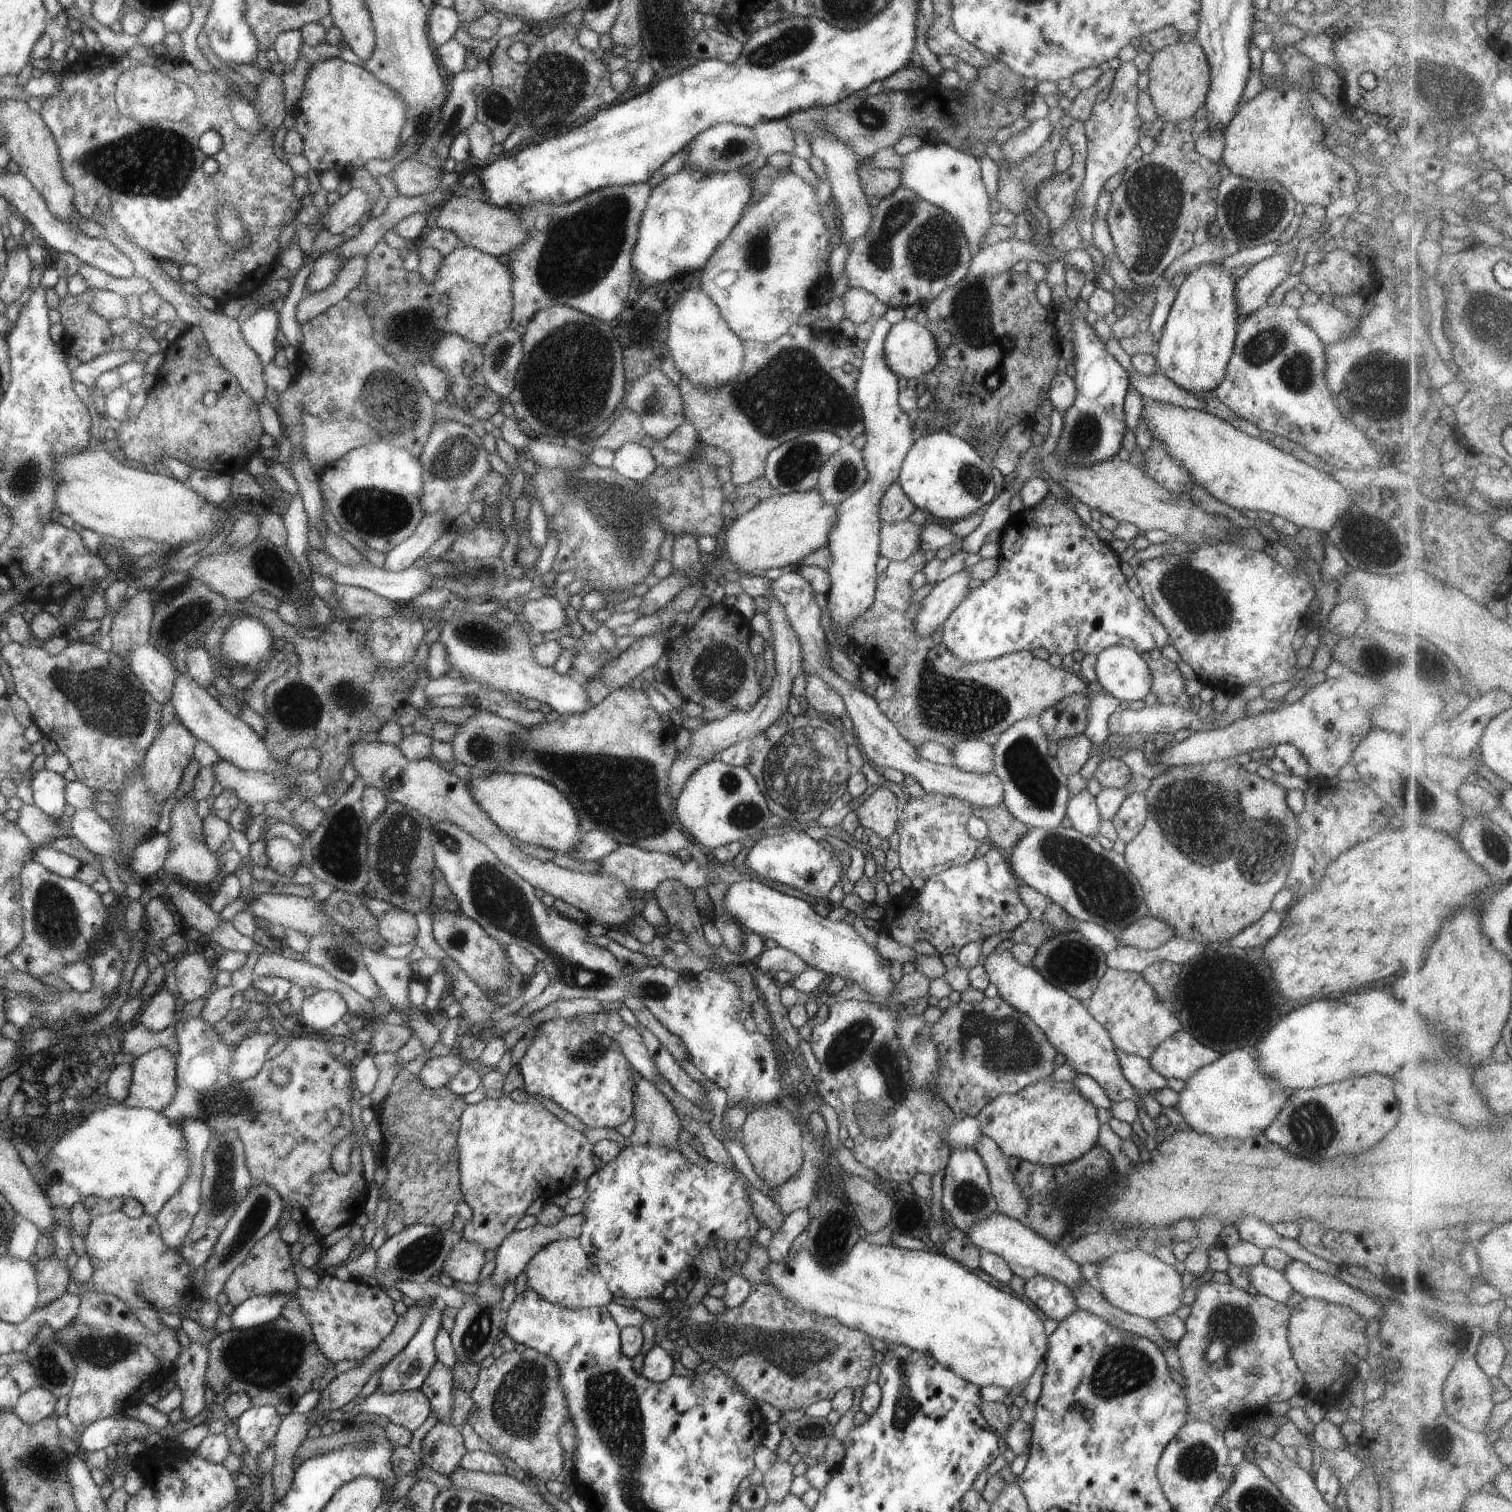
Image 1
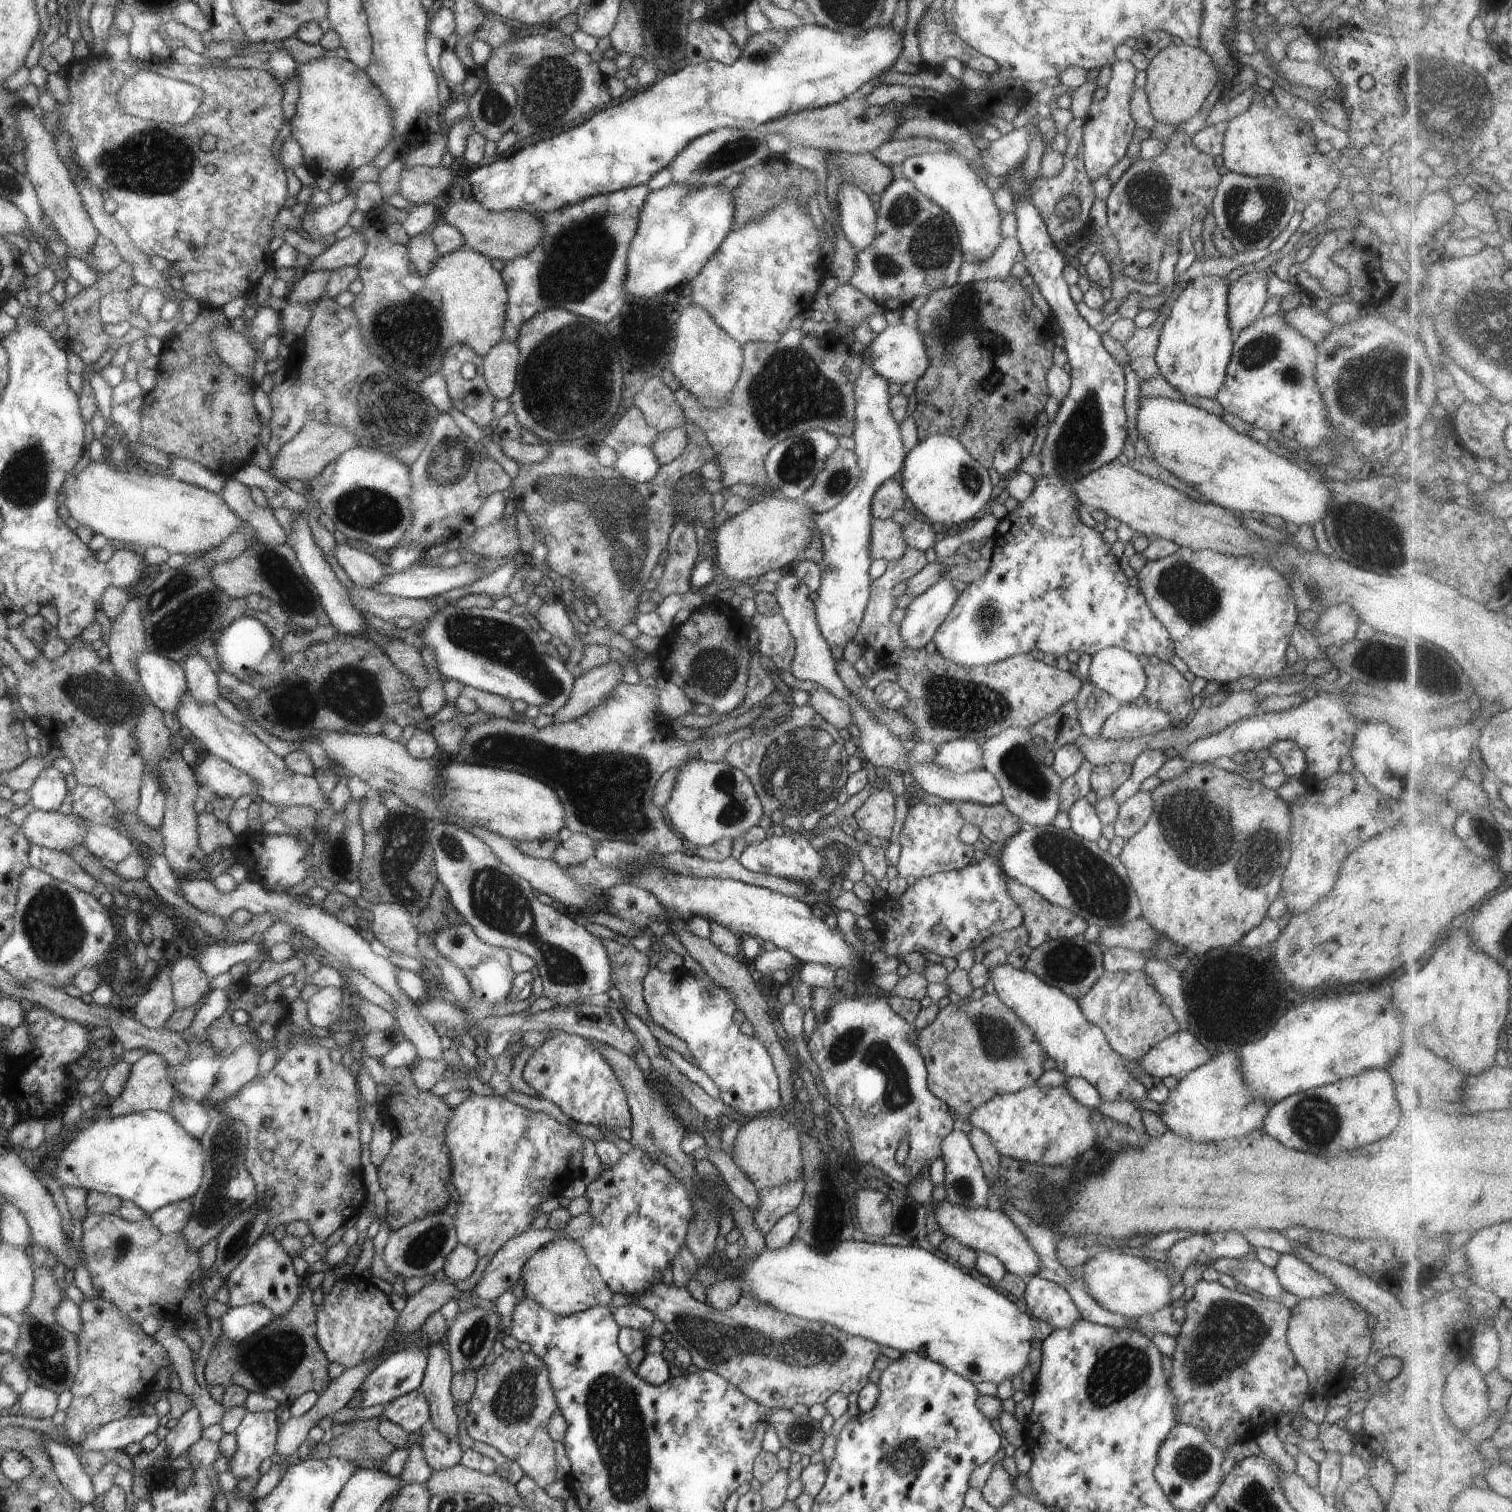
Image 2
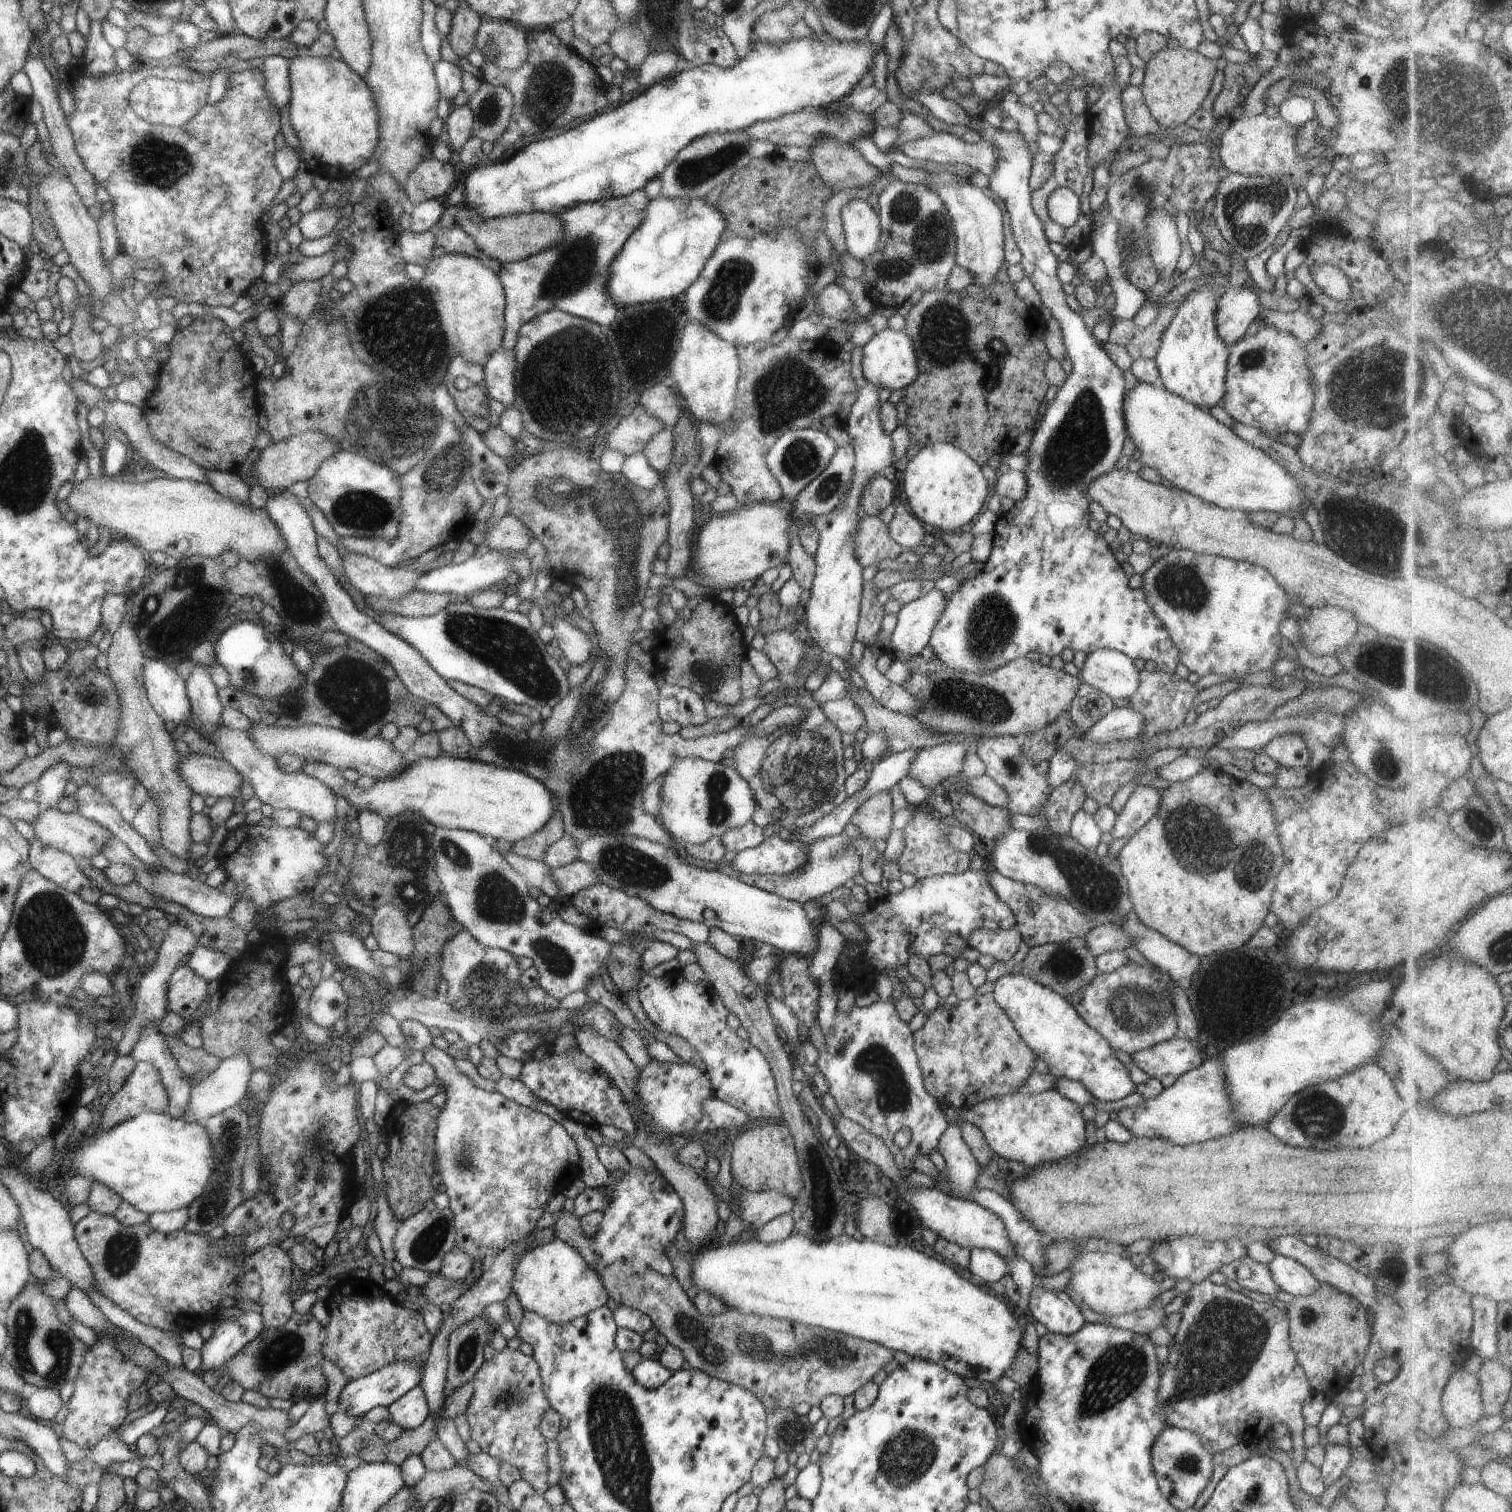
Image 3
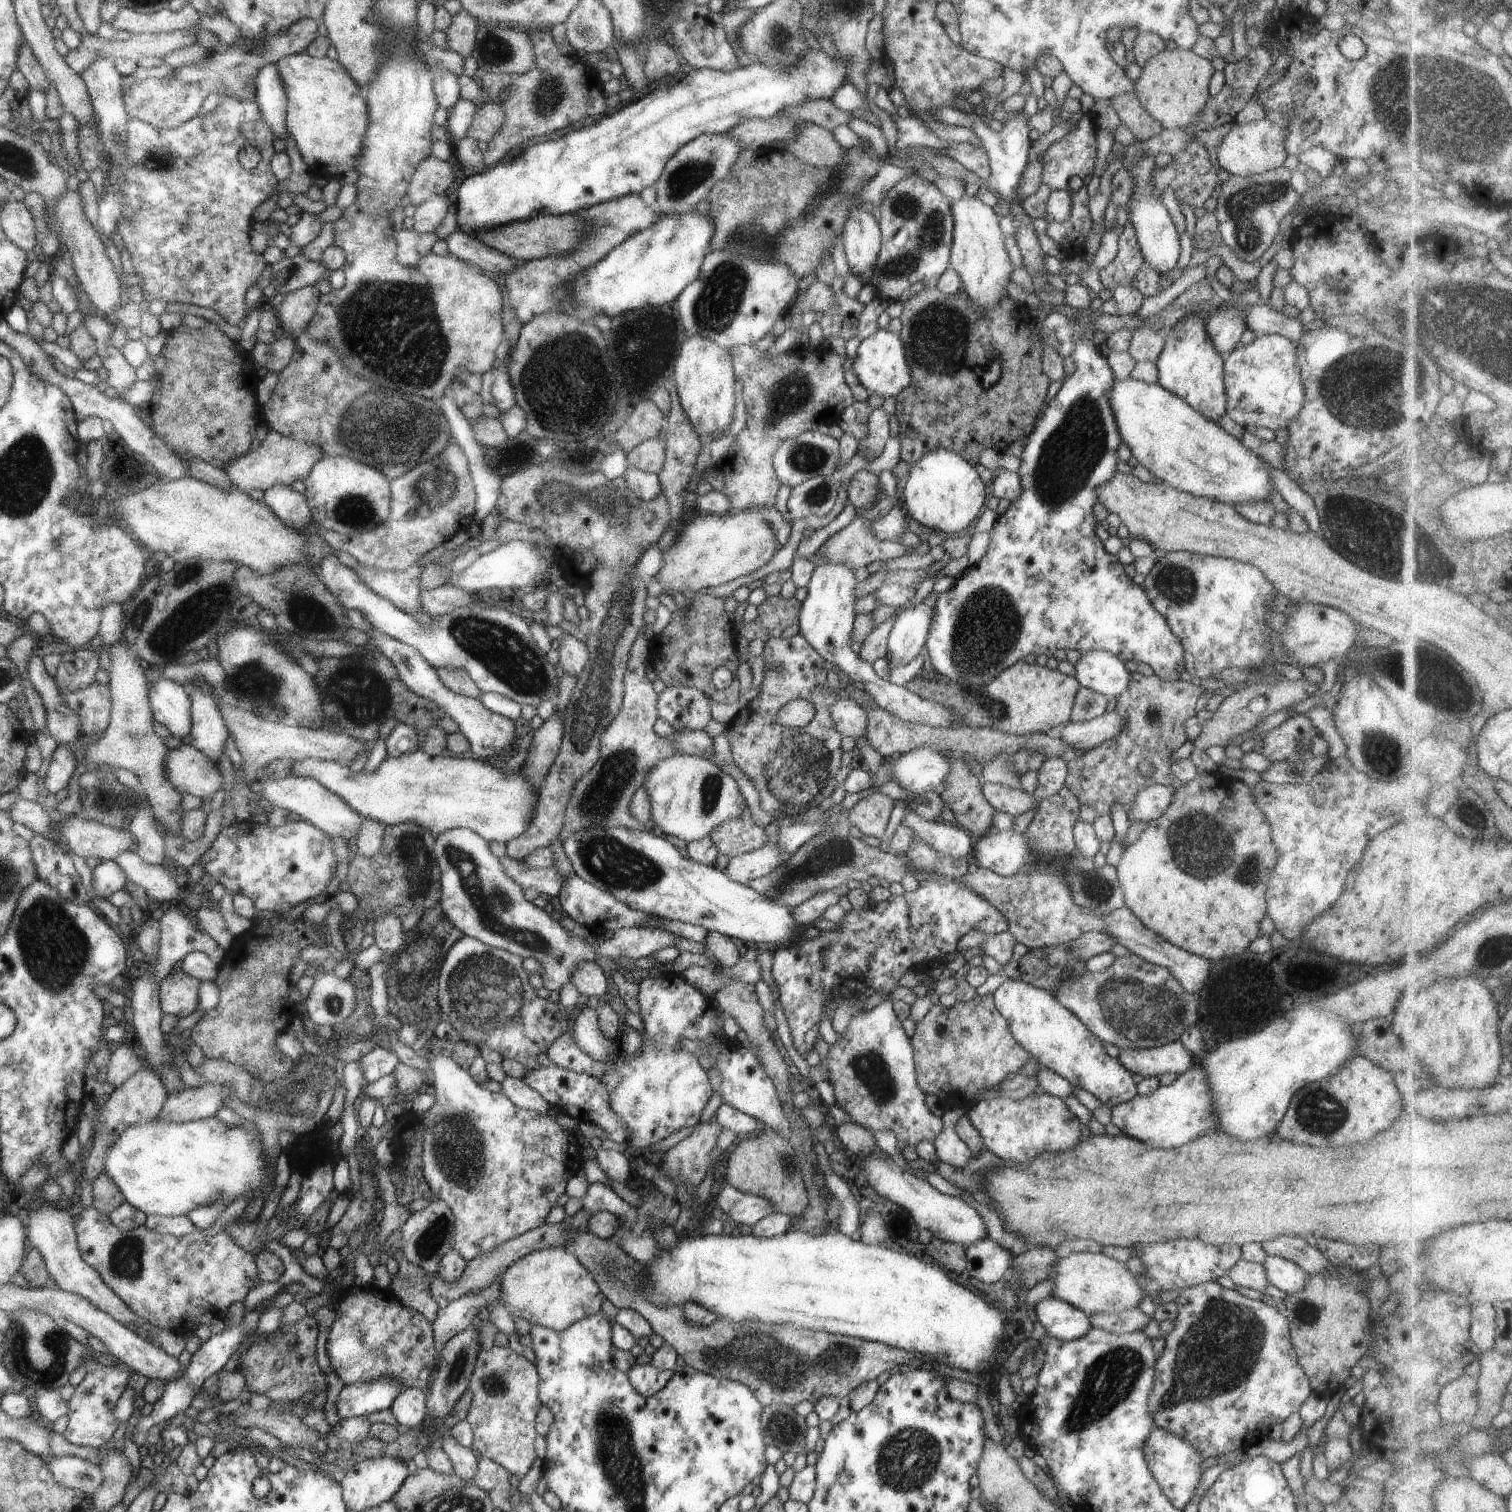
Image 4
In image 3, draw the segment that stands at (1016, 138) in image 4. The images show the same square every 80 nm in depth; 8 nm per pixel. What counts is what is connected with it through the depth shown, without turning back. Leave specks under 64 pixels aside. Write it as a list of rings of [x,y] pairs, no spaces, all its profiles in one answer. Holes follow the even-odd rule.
[[[893,83],[885,91],[878,90],[874,85],[866,88],[856,85],[840,102],[846,108],[868,115],[878,110],[887,100],[900,103],[901,100],[910,98],[928,108],[931,116],[942,120],[944,124],[972,128],[980,134],[982,141],[996,147],[998,162],[994,172],[989,174],[988,191],[998,198],[1005,208],[1007,219],[1012,226],[1013,238],[1022,253],[1021,265],[1040,294],[1042,306],[1048,308],[1052,318],[1059,322],[1066,346],[1065,354],[1072,361],[1072,373],[1067,376],[1056,397],[1049,403],[1040,426],[1033,430],[1032,441],[1027,450],[1028,466],[1023,472],[1026,475],[1027,495],[1016,501],[1007,513],[998,516],[993,530],[991,554],[984,563],[982,572],[962,582],[958,591],[948,596],[944,612],[941,612],[929,640],[934,658],[946,667],[969,676],[972,671],[992,672],[1014,659],[1025,657],[1028,652],[1039,652],[1041,655],[1054,657],[1066,648],[1070,648],[1074,653],[1082,650],[1087,655],[1098,649],[1114,649],[1136,660],[1150,660],[1156,664],[1158,671],[1174,675],[1176,666],[1180,663],[1180,653],[1167,628],[1147,603],[1144,592],[1127,585],[1126,574],[1108,549],[1104,537],[1089,527],[1091,517],[1088,506],[1091,500],[1087,495],[1087,488],[1098,477],[1110,472],[1122,456],[1122,444],[1127,436],[1123,415],[1123,400],[1127,389],[1124,387],[1123,372],[1110,359],[1103,344],[1088,332],[1082,314],[1073,311],[1067,304],[1067,295],[1062,290],[1062,282],[1057,275],[1057,268],[1061,263],[1050,251],[1050,241],[1044,234],[1042,221],[1036,216],[1031,205],[1028,180],[1033,154],[1019,130],[995,129],[981,116],[969,115],[959,104],[945,99],[942,94],[920,93],[914,97],[904,97],[901,96],[900,90],[896,89]]]

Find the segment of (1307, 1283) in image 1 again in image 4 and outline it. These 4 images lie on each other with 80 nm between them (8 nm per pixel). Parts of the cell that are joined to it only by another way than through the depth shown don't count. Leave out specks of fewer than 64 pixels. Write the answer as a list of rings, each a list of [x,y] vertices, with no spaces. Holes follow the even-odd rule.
[[[1268,1255],[1262,1266],[1269,1284],[1280,1288],[1282,1292],[1293,1293],[1304,1288],[1306,1284],[1307,1272],[1285,1258]]]

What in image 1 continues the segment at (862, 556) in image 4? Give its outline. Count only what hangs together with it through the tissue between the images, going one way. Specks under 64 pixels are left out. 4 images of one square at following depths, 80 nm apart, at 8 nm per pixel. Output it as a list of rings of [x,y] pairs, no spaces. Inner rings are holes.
[[[909,521],[882,522],[880,527],[879,556],[885,556],[890,561],[903,561],[919,548],[919,534],[923,526]]]

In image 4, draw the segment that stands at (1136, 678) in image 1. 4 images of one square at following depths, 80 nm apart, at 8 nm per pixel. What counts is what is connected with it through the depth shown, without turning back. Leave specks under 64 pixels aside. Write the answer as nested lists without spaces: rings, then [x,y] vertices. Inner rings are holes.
[[[1096,649],[1080,655],[1074,664],[1074,677],[1081,687],[1116,698],[1127,689],[1134,674],[1130,674],[1117,656]]]

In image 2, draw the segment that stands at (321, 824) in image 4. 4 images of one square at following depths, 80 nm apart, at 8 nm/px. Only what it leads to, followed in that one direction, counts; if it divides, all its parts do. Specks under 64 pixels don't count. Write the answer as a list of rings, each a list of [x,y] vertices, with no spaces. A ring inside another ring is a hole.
[[[188,690],[184,694],[180,706],[175,712],[181,728],[188,728],[192,739],[206,746],[207,752],[215,754],[218,758],[229,762],[234,768],[248,774],[257,785],[262,800],[276,806],[279,812],[294,805],[302,805],[310,807],[318,813],[328,806],[329,798],[323,793],[322,787],[315,779],[314,774],[293,773],[285,765],[282,757],[276,755],[272,748],[260,741],[246,727],[224,717],[214,705],[197,703]]]

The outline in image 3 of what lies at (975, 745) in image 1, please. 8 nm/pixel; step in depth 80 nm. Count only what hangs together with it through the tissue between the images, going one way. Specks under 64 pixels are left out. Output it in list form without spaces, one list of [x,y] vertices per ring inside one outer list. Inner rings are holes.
[[[946,743],[920,749],[911,760],[908,775],[924,788],[933,789],[950,776],[961,775],[967,751],[962,743]]]

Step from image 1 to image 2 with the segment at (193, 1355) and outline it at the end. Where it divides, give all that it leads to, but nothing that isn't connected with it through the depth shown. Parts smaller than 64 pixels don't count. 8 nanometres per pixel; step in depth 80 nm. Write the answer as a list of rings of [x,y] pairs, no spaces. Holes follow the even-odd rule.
[[[192,1400],[188,1410],[178,1419],[177,1425],[165,1437],[168,1460],[182,1456],[186,1450],[202,1438],[202,1424],[198,1409]]]

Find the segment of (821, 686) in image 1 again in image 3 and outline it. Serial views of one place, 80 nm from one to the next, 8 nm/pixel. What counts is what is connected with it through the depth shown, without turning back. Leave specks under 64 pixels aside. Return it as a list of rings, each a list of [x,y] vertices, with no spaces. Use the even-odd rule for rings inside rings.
[[[850,696],[840,700],[820,702],[819,705],[824,714],[836,725],[841,733],[848,734],[850,732],[850,734],[854,734],[862,726],[865,726],[865,716]]]

